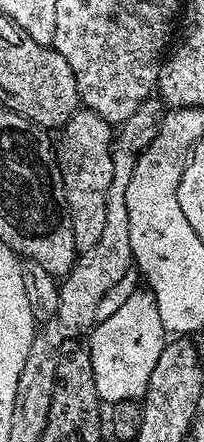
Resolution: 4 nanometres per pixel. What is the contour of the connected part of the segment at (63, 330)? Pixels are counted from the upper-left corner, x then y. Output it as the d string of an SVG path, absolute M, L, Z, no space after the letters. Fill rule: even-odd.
M117 133L111 143L113 154L112 183L108 186L105 196L105 222L103 233L94 248L79 255L74 261L70 273L59 287L59 300L55 314L46 322L39 325L32 342L29 343L28 355L24 367L20 370L19 380L34 380L34 376L52 376L58 378L59 350L65 340L79 339L90 325L96 322L96 307L100 299L120 280L129 273L133 265L131 254L130 223L127 218L127 188L132 178L132 170L138 161L138 155L143 151L142 146L132 146Z

